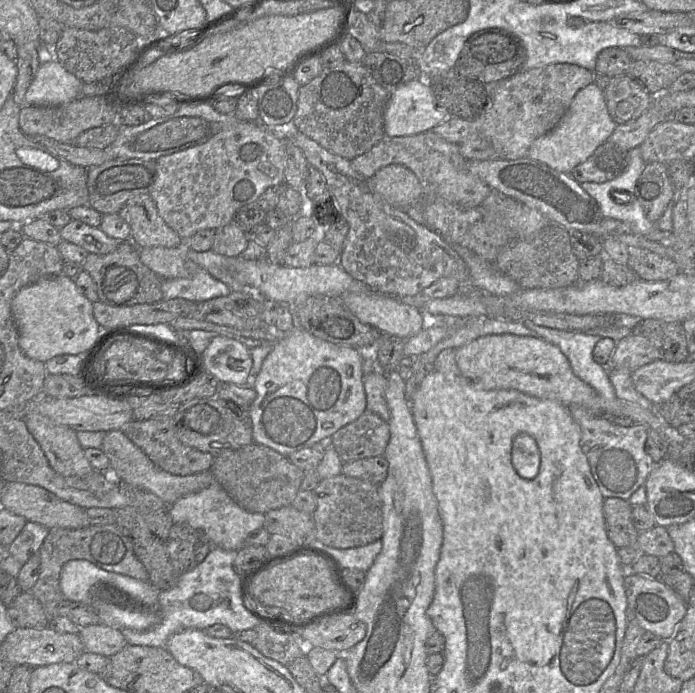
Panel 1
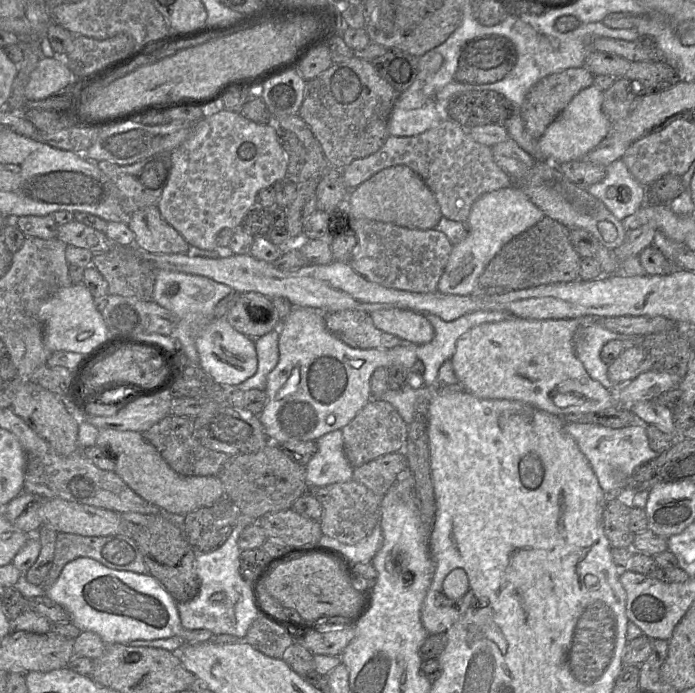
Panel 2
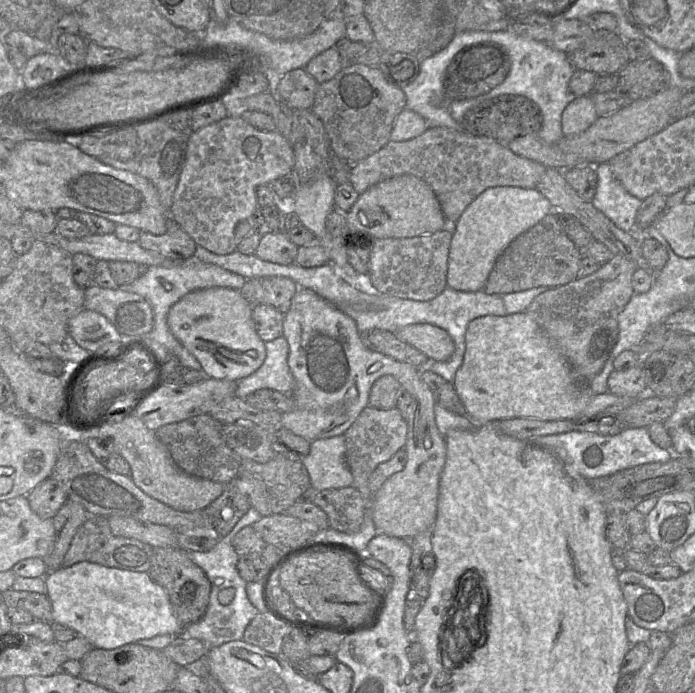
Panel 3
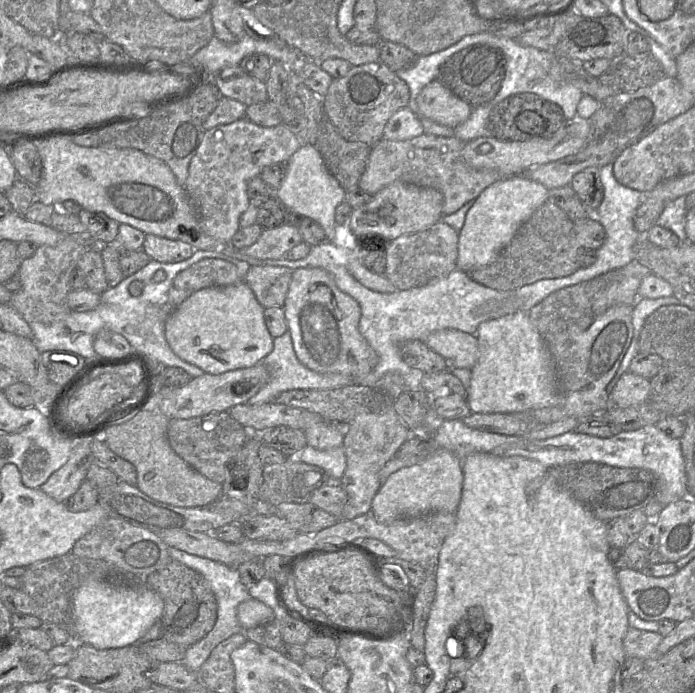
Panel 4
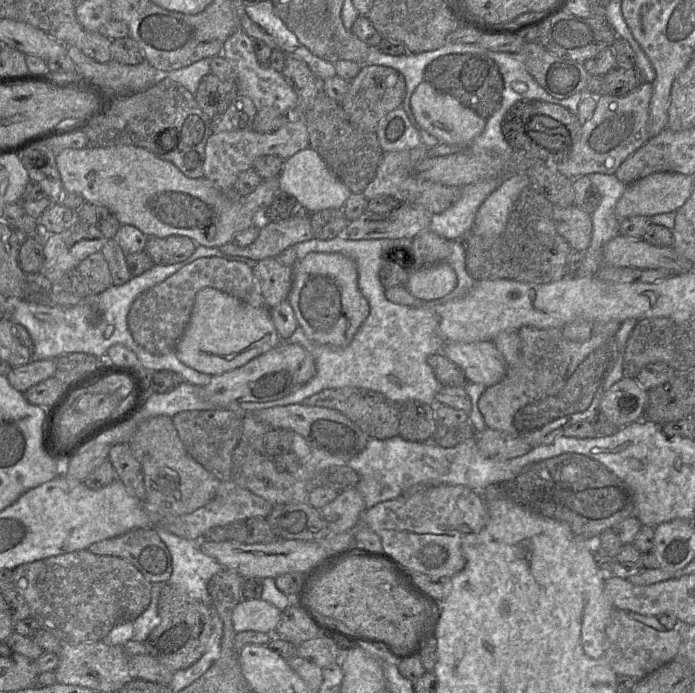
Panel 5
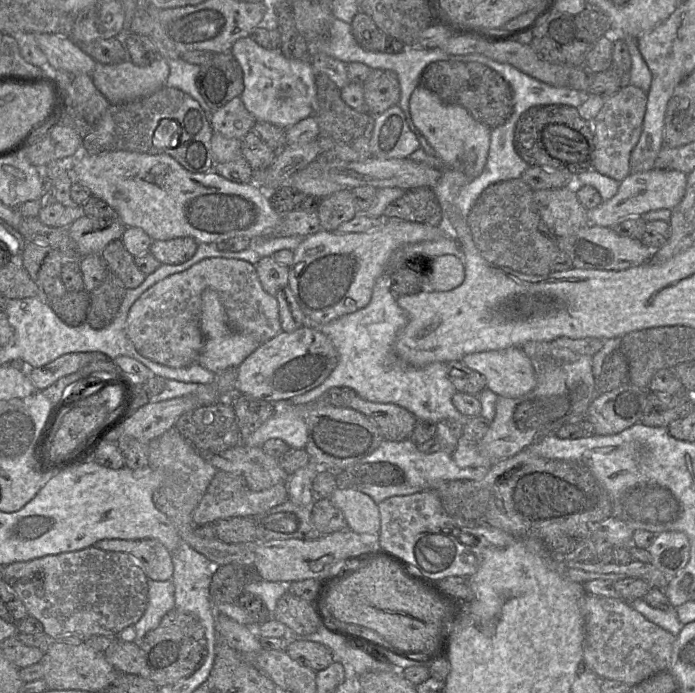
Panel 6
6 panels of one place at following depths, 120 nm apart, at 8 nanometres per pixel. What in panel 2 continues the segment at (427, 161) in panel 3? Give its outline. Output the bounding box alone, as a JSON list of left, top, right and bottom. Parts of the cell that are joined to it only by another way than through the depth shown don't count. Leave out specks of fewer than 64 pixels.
[342,118,514,222]

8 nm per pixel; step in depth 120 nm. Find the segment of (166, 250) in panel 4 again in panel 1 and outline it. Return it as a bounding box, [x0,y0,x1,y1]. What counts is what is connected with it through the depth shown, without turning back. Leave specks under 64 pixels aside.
[118,194,182,247]

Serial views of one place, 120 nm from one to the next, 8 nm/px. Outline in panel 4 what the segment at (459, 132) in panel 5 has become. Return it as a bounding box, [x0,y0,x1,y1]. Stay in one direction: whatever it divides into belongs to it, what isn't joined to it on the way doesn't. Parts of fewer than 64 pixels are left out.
[416,80,472,128]

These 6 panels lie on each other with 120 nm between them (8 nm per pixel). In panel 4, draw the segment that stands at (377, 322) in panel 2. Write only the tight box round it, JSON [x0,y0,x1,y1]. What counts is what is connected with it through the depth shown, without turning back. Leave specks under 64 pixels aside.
[423,329,479,369]

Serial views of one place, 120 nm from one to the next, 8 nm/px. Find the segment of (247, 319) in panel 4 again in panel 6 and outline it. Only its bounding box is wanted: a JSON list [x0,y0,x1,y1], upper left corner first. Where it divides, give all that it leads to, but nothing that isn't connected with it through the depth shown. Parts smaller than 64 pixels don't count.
[196,289,261,374]

